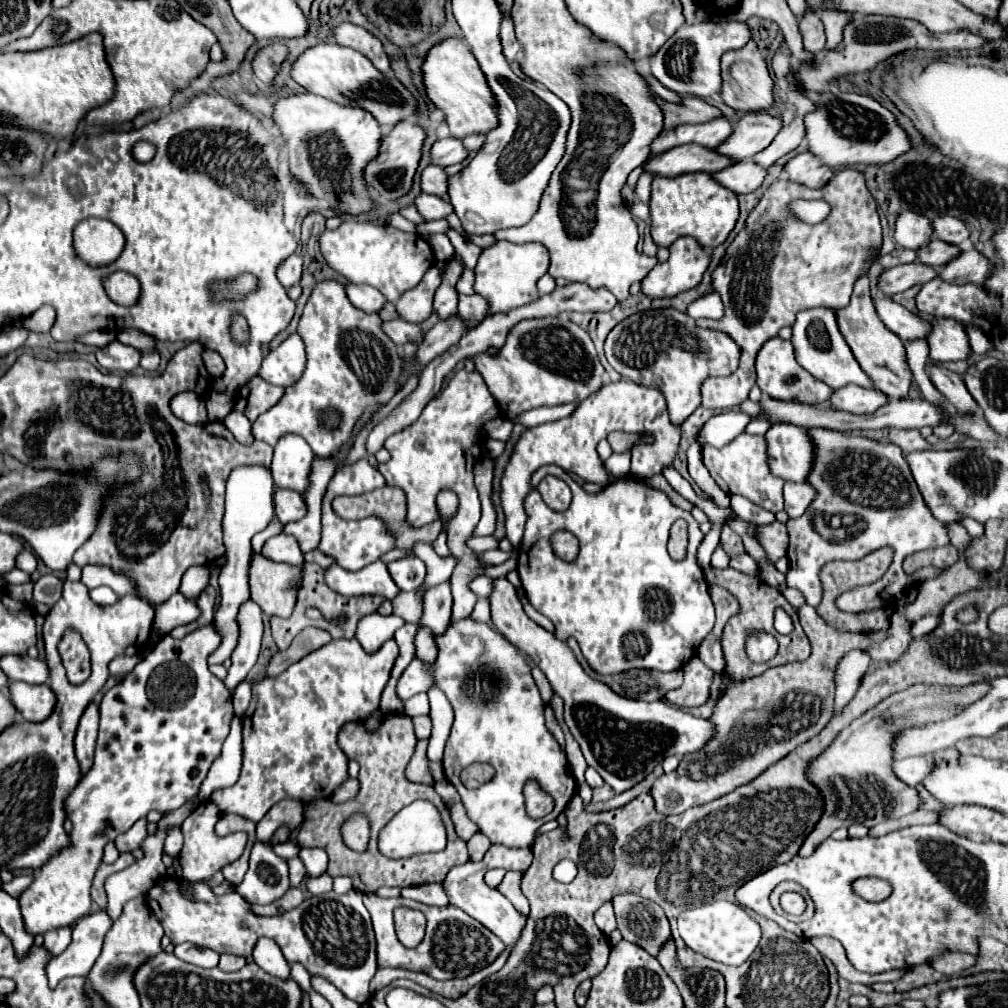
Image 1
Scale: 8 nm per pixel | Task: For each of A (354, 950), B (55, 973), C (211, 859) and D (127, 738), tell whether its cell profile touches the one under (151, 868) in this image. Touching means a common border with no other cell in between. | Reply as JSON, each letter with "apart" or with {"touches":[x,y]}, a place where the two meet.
{"A":{"touches":[155,882]},"B":{"touches":[108,915]},"C":{"touches":[189,814]},"D":{"touches":[181,806]}}

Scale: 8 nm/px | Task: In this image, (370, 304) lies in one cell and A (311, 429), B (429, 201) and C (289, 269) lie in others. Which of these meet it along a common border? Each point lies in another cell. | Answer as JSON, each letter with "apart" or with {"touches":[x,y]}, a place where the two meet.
{"A":{"touches":[355,305]},"B":"apart","C":"apart"}

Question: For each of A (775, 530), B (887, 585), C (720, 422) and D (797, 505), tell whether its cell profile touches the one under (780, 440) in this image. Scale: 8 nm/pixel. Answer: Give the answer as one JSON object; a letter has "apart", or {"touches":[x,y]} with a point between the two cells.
{"A":"apart","B":{"touches":[815,453]},"C":"apart","D":{"touches":[796,481]}}

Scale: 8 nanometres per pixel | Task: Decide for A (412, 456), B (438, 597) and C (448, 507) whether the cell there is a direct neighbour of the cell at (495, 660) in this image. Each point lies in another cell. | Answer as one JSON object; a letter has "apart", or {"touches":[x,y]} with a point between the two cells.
{"A":{"touches":[473,619]},"B":{"touches":[444,629]},"C":"apart"}

